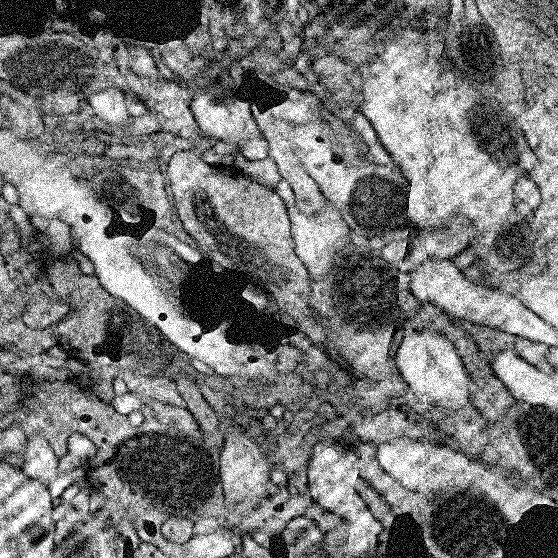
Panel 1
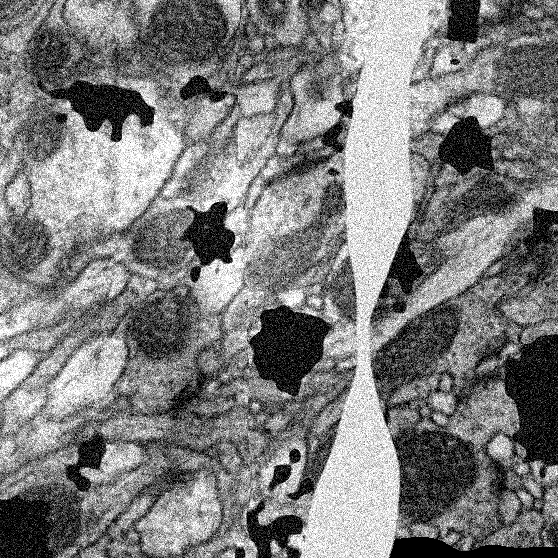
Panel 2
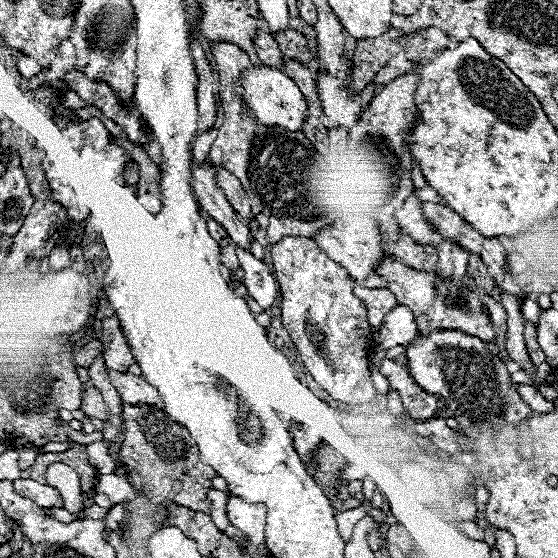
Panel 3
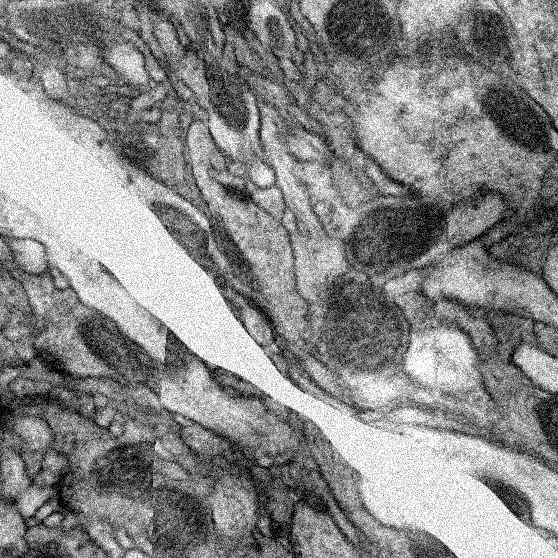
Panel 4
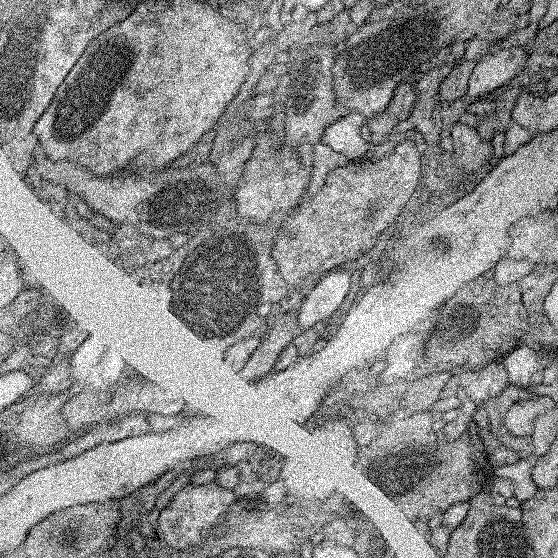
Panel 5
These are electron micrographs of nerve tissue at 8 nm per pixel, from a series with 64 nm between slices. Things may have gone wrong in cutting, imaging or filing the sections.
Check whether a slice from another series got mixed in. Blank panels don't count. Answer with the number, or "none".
none

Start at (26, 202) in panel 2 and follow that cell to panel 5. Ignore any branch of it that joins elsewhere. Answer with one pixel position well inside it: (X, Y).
(53, 198)

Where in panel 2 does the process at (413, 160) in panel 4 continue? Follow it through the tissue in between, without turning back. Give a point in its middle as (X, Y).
(95, 164)

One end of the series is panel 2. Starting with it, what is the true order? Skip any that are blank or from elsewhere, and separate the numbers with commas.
2, 1, 4, 3, 5

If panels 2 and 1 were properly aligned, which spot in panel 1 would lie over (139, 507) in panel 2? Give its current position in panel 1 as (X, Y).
(378, 509)

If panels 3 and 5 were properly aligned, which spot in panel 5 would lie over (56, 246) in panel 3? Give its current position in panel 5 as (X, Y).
(263, 507)

